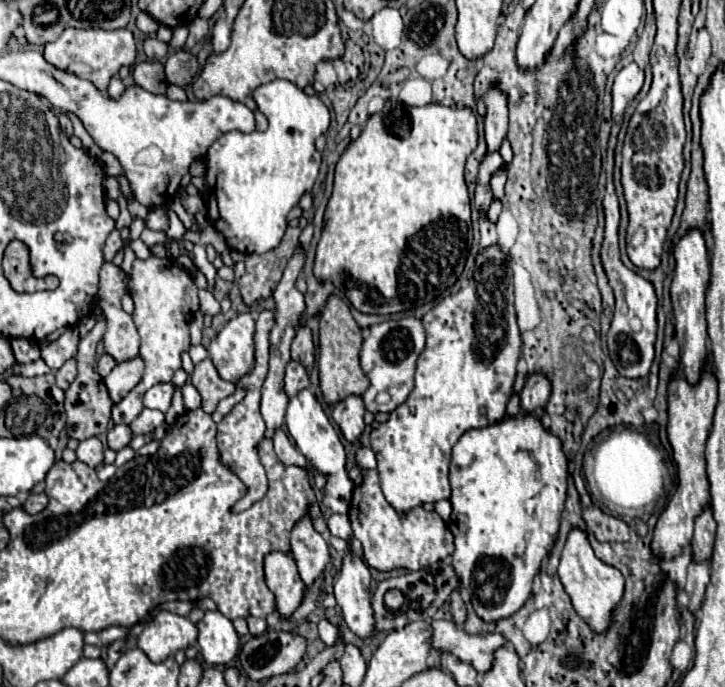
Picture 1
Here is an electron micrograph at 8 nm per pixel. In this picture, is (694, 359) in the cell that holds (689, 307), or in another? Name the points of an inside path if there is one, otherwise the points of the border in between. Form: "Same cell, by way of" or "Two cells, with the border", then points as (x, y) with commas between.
Same cell, by way of (695, 333)

